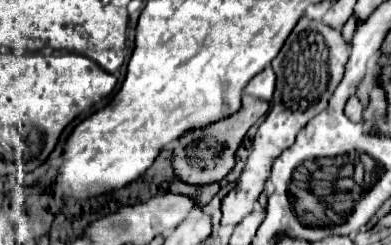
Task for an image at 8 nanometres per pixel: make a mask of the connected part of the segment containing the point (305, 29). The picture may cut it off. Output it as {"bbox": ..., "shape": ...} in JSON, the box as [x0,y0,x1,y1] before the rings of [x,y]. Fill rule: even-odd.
{"bbox":[221,16,349,226],"shape":[[[303,16],[293,28],[293,32],[289,34],[289,38],[285,40],[277,58],[273,60],[273,68],[271,66],[265,68],[245,86],[245,94],[251,96],[273,94],[275,90],[274,95],[281,95],[281,99],[274,98],[269,114],[265,116],[263,124],[259,126],[253,138],[251,154],[237,180],[237,186],[221,202],[223,226],[235,226],[247,214],[253,212],[253,206],[271,174],[273,160],[295,142],[299,128],[303,128],[313,116],[317,116],[323,108],[327,108],[331,94],[335,92],[337,84],[343,78],[347,58],[349,58],[349,42],[343,40],[343,34],[339,30],[323,24],[321,20],[309,20],[307,16]],[[275,74],[277,74],[277,88],[275,88]]]}

